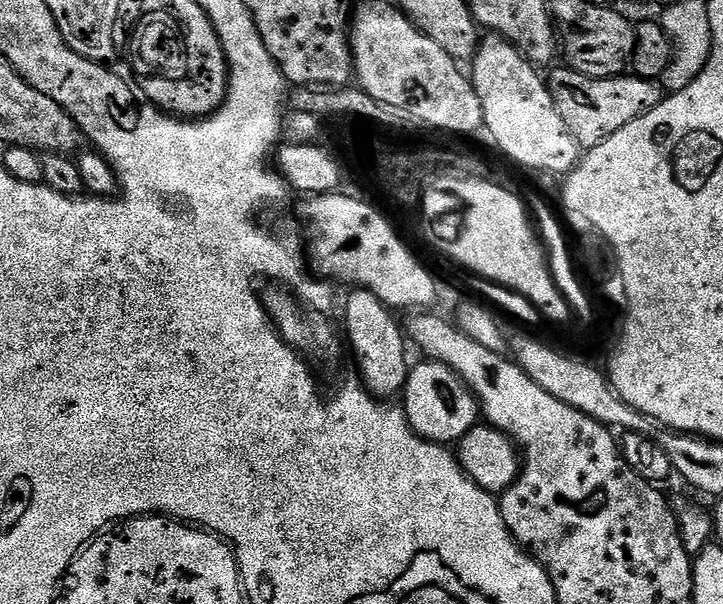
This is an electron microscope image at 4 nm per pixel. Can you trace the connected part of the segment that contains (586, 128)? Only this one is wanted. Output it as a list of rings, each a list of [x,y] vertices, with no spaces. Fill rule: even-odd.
[[[561,66],[557,72],[547,73],[546,83],[550,98],[562,122],[566,124],[566,130],[584,150],[606,142],[610,134],[618,134],[622,126],[630,126],[634,118],[642,118],[642,114],[657,108],[666,95],[657,81],[635,74],[595,80],[586,74],[578,74],[567,66]]]

